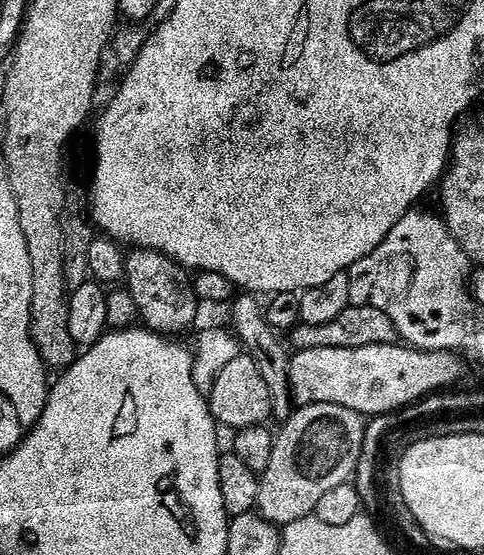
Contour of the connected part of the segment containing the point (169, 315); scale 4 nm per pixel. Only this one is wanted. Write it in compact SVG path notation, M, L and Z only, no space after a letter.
M132 248L124 256L124 282L134 296L134 304L140 313L139 321L157 332L188 330L196 318L198 299L189 271L179 266L173 258L156 250Z

